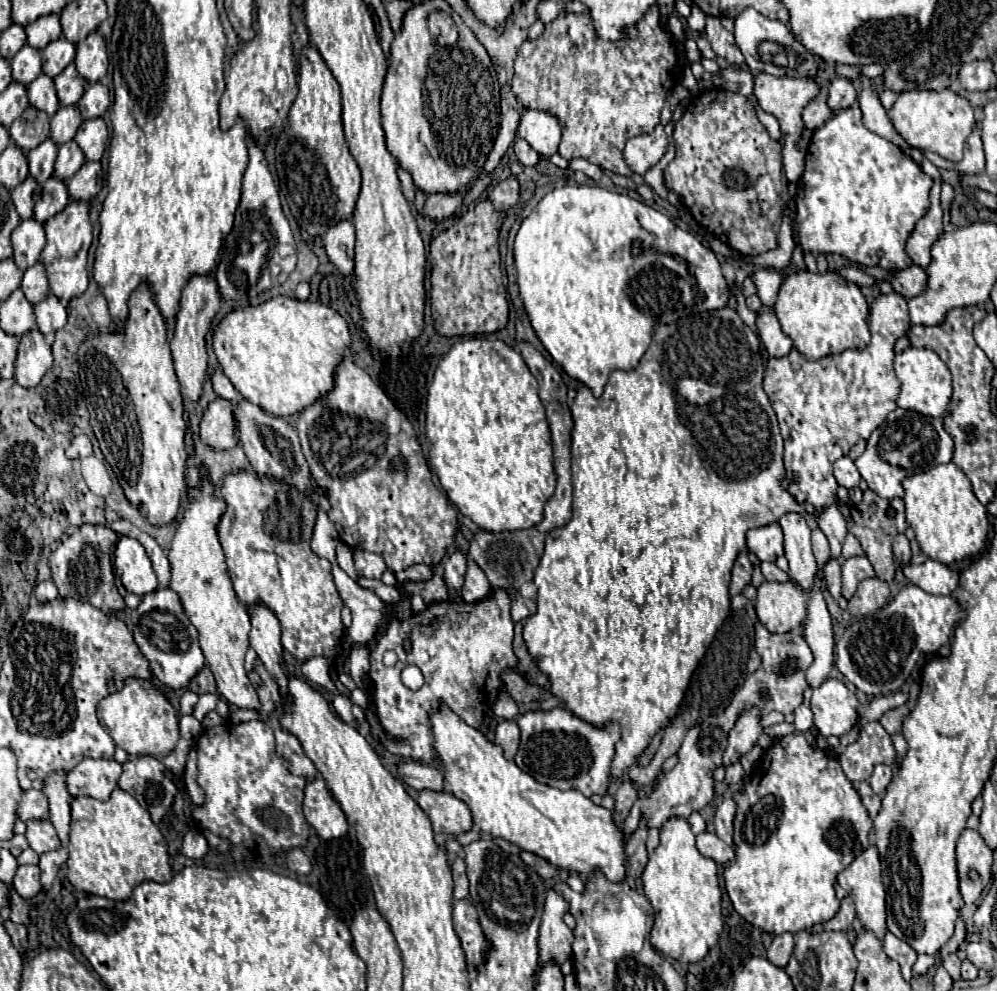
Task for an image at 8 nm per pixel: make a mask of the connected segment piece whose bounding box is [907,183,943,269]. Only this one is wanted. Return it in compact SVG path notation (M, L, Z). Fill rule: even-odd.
M933 183L929 195L931 197L929 213L921 221L917 221L911 237L907 239L907 255L913 259L915 265L923 269L931 261L929 249L933 247L933 241L941 237L941 229L943 229L943 209L939 203L939 193L941 193L941 183Z

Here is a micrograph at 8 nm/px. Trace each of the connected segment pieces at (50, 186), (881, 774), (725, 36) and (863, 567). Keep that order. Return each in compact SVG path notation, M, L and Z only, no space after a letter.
M49 177L49 181L43 183L41 197L35 205L35 219L45 223L49 217L59 213L67 203L69 203L69 193L65 181L57 177Z
M877 765L869 783L871 783L873 791L877 795L881 795L887 789L887 785L891 783L891 777L893 777L893 769L889 765Z
M707 17L705 37L707 37L707 41L711 43L713 51L715 51L719 57L723 57L727 63L731 63L731 65L743 65L743 63L745 63L745 61L743 61L743 53L741 53L741 51L737 49L737 45L735 45L733 33L729 33L729 31L721 25L719 17Z
M849 557L843 561L843 597L851 599L859 581L875 577L875 571L867 557Z

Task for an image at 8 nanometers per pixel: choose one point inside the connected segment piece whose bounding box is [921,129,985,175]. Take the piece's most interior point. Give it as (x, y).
(973, 162)

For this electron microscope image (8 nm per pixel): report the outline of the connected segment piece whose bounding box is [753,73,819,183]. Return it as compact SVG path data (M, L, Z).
M757 73L755 75L755 85L753 85L753 95L757 97L757 103L763 111L771 113L777 117L777 121L781 123L781 131L783 131L783 169L789 181L797 181L801 177L801 169L799 169L799 139L803 133L803 107L817 97L819 93L819 85L815 79L809 77L773 77L767 73Z

